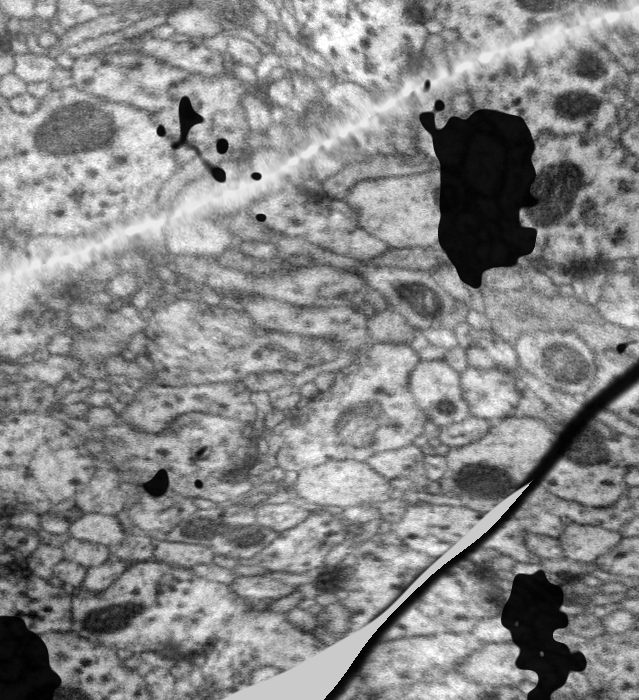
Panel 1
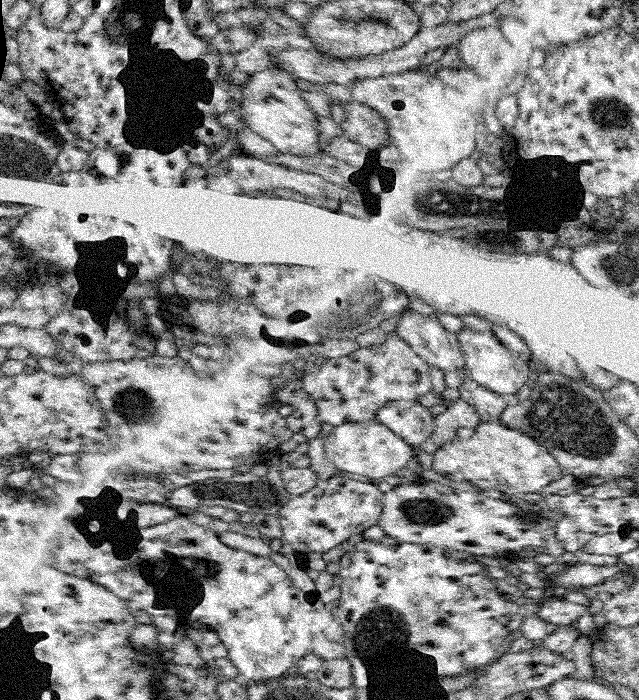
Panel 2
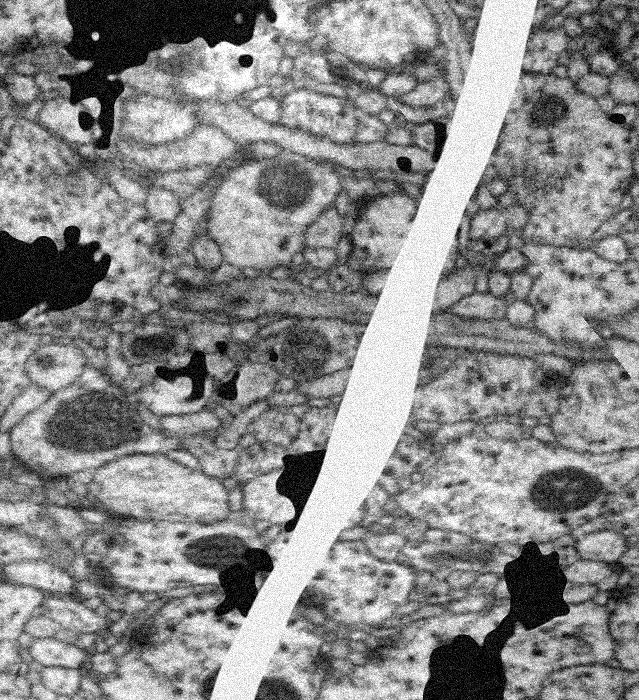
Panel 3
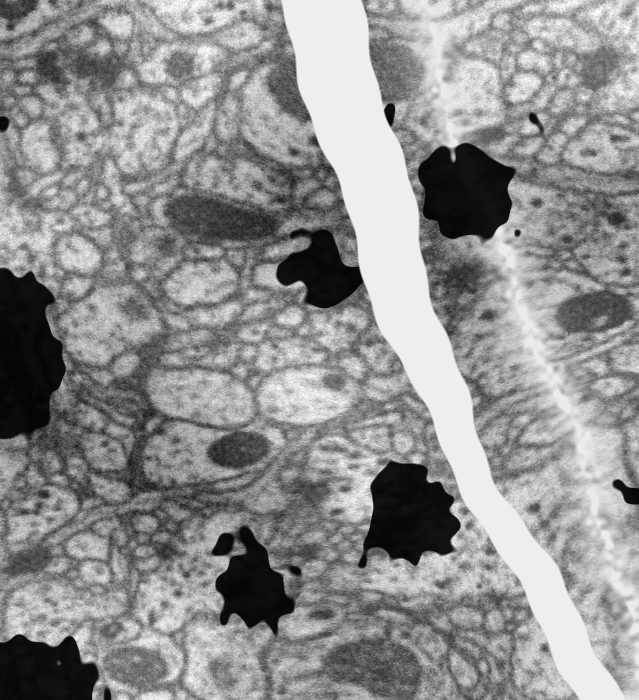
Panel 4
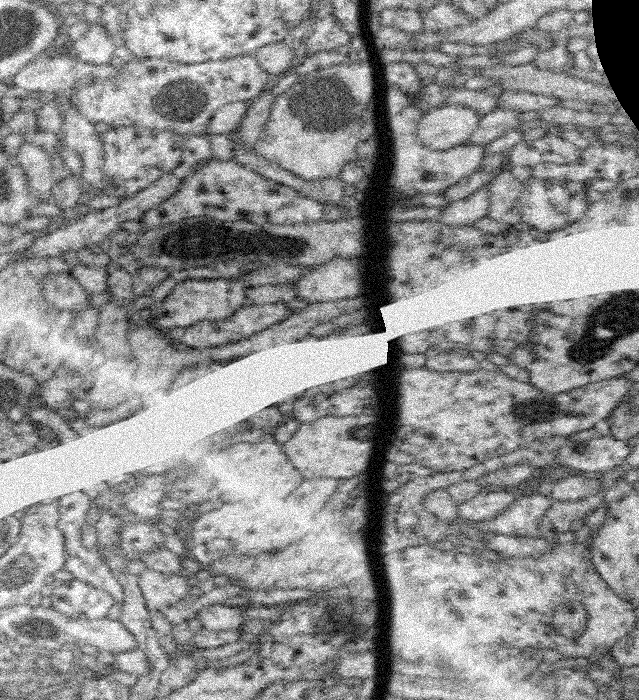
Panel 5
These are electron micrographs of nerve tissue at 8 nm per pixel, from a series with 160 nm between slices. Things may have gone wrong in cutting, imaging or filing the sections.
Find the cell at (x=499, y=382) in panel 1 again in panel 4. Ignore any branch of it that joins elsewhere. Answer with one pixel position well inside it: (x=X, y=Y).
(x=207, y=284)

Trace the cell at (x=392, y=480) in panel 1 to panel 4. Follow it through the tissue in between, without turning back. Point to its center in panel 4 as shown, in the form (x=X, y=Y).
(x=273, y=355)

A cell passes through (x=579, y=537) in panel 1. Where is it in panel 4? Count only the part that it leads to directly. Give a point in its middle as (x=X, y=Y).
(x=115, y=491)

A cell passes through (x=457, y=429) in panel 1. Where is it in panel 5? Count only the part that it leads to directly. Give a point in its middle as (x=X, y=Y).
(x=252, y=318)

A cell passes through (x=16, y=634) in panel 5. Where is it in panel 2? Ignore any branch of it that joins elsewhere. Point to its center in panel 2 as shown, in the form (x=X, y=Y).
(x=555, y=610)

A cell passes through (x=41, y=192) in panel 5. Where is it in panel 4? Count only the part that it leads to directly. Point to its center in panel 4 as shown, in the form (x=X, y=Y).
(x=37, y=144)

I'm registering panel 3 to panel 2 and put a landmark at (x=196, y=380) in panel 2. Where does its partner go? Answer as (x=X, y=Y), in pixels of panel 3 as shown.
(x=512, y=454)

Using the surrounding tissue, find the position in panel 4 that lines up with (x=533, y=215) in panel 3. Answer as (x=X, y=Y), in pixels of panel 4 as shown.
(x=579, y=90)

